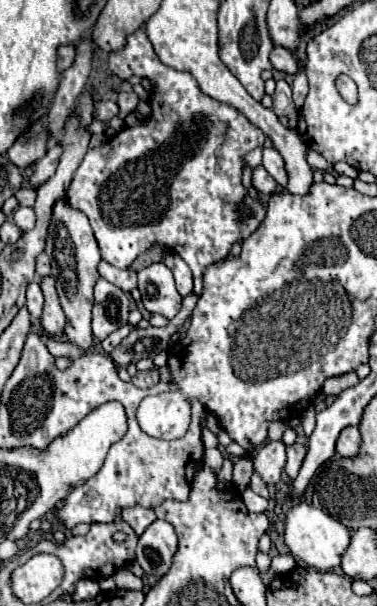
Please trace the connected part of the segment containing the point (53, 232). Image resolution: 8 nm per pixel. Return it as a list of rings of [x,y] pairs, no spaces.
[[[59,199],[53,207],[45,253],[51,259],[51,275],[55,277],[59,303],[67,317],[65,335],[69,337],[71,343],[79,345],[81,349],[89,349],[93,345],[93,333],[91,333],[93,287],[95,287],[95,281],[99,281],[99,277],[101,277],[97,271],[97,265],[103,257],[99,253],[99,245],[93,237],[87,215],[81,211],[75,211],[65,199]]]

